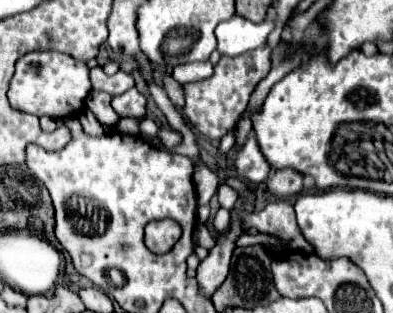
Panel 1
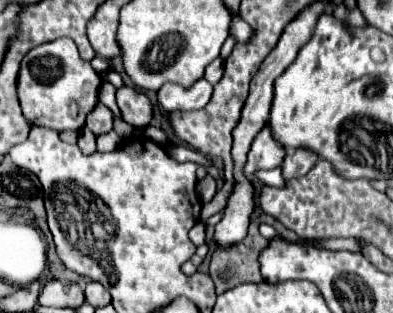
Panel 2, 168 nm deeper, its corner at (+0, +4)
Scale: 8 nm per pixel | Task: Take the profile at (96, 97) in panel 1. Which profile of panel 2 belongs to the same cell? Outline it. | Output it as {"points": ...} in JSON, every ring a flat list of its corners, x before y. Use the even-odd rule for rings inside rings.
{"points":[[97,106,95,112,91,112,87,116,87,128,95,134,95,136,101,136,101,134,107,134,111,128,113,128,113,114,107,106]]}

